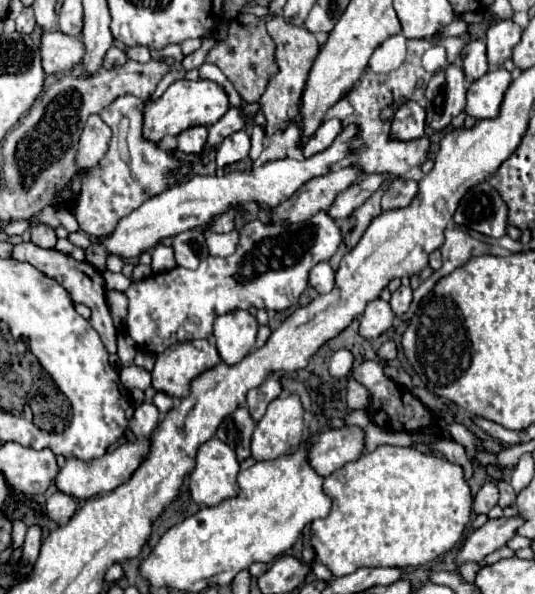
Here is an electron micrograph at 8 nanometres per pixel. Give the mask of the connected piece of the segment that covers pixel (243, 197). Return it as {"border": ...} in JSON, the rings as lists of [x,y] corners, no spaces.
{"border":[[[346,125],[342,133],[336,137],[336,141],[322,153],[294,161],[294,159],[278,159],[278,161],[268,161],[260,167],[244,169],[244,171],[234,171],[226,173],[222,177],[210,175],[210,177],[200,177],[194,175],[190,179],[184,179],[182,183],[174,185],[172,189],[162,191],[160,195],[144,201],[136,211],[120,219],[116,231],[100,243],[92,243],[92,247],[86,251],[86,261],[90,261],[96,269],[104,271],[106,269],[106,257],[108,255],[120,255],[120,257],[138,257],[140,253],[156,247],[160,239],[174,237],[178,233],[210,225],[216,217],[228,213],[230,209],[242,209],[246,203],[254,201],[258,205],[266,205],[268,209],[278,207],[286,199],[290,199],[306,181],[314,177],[322,177],[330,171],[332,165],[340,163],[344,157],[350,155],[352,143],[358,137],[358,125]]]}

